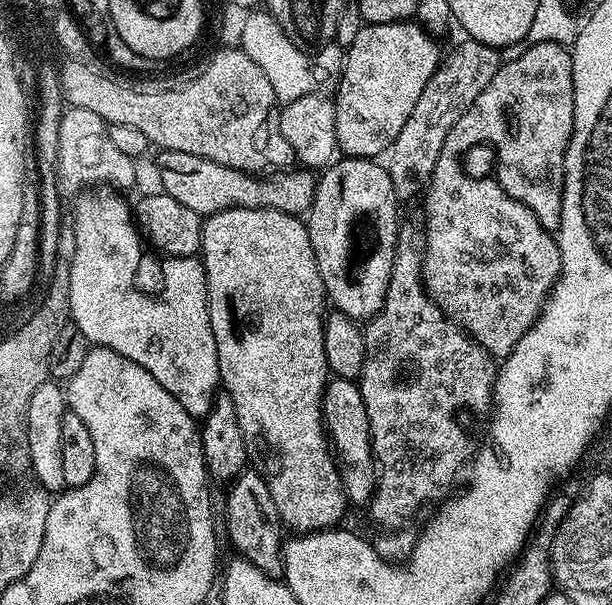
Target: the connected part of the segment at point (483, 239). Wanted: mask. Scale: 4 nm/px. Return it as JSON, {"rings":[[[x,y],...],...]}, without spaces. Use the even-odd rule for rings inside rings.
{"rings":[[[543,41],[542,44],[530,44],[525,47],[523,53],[515,55],[500,66],[498,72],[494,74],[494,79],[482,88],[482,92],[469,110],[462,116],[454,128],[450,129],[450,134],[446,137],[446,142],[438,156],[437,163],[431,172],[431,177],[427,179],[426,189],[423,191],[424,210],[428,213],[428,226],[424,230],[424,268],[422,271],[422,281],[424,289],[440,303],[444,313],[453,319],[462,330],[468,331],[473,338],[479,342],[481,348],[493,359],[503,360],[508,353],[522,340],[522,336],[536,323],[536,317],[540,315],[540,309],[544,307],[544,299],[548,297],[552,286],[560,275],[560,249],[555,237],[550,233],[555,231],[560,224],[560,209],[562,208],[562,188],[564,187],[564,157],[566,148],[570,144],[570,136],[574,128],[574,92],[573,92],[573,62],[571,51],[562,45],[554,44],[553,41]],[[472,145],[491,146],[495,154],[494,177],[484,179],[472,179],[463,171],[460,153],[470,148]]]}

